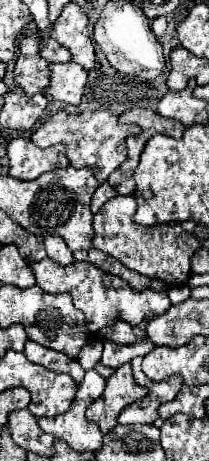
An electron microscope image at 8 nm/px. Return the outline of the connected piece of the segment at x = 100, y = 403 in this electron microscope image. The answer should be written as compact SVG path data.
M126 363L106 380L106 390L100 398L96 398L88 410L86 418L100 426L102 434L108 434L118 422L118 414L132 402L144 398L146 388L138 386L132 378L130 363Z

